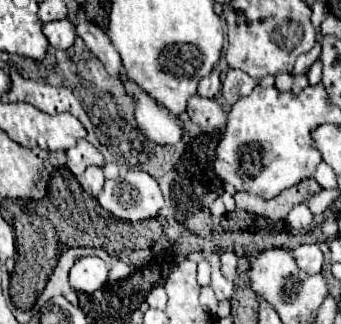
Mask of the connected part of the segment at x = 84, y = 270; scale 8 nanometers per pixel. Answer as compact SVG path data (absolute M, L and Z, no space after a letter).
M94 256L80 258L70 270L70 286L78 292L85 292L89 295L104 288L107 280L108 268L104 260L94 258Z

